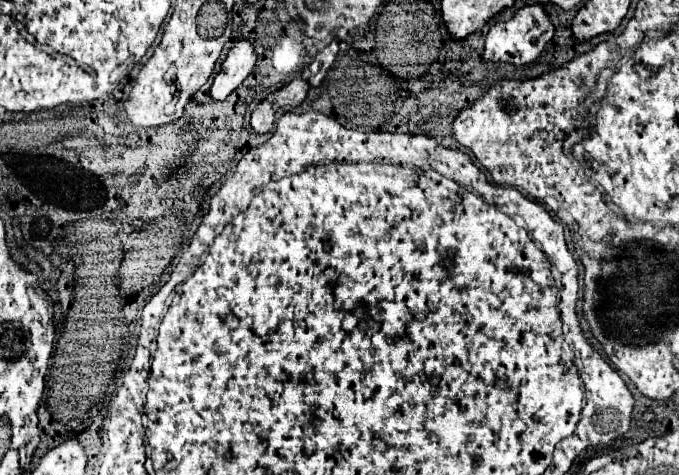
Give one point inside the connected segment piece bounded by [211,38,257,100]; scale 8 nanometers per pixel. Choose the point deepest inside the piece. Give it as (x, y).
(241, 58)

